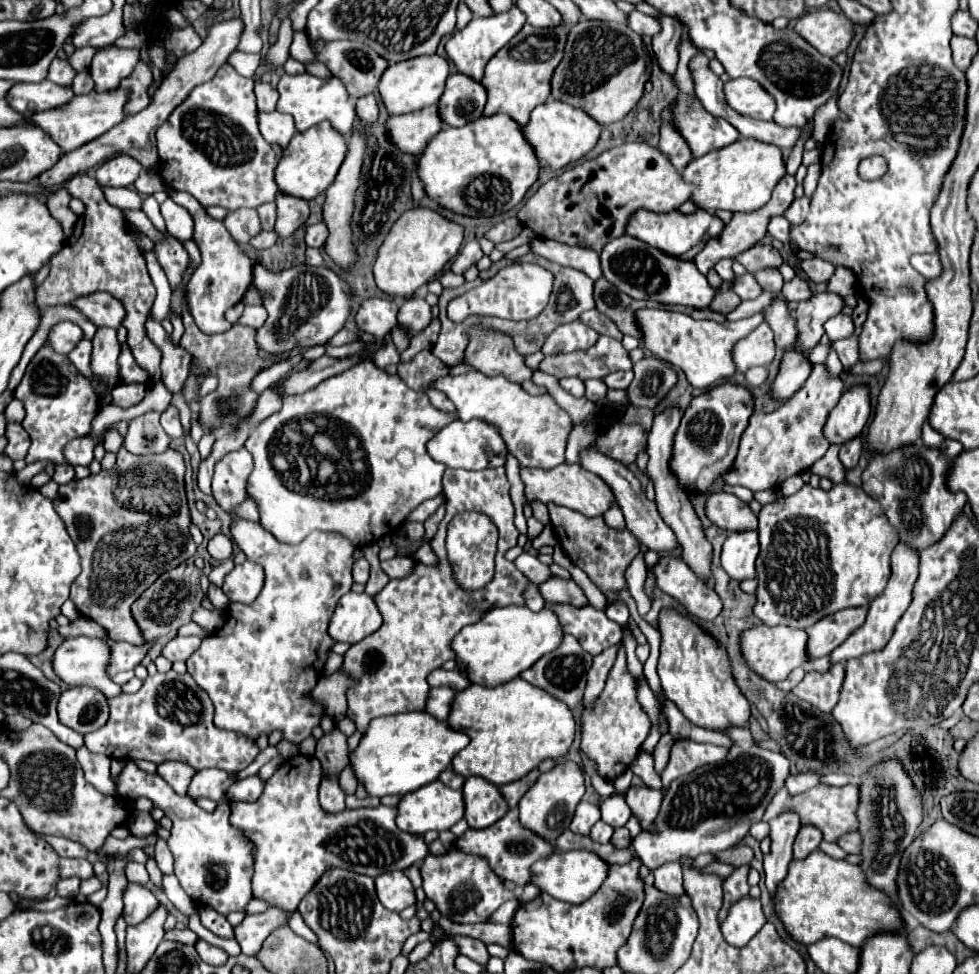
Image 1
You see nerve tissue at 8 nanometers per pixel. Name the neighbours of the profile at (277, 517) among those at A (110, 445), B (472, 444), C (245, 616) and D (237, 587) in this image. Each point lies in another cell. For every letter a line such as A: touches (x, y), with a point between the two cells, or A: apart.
A: apart
B: touches (430, 439)
C: touches (306, 537)
D: apart

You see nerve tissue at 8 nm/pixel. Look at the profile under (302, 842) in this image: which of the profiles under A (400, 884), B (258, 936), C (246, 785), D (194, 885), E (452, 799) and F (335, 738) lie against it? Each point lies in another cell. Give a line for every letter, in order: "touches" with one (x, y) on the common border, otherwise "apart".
A: touches (388, 871)
B: touches (279, 908)
C: touches (254, 799)
D: touches (251, 846)
E: touches (401, 828)
F: touches (320, 763)

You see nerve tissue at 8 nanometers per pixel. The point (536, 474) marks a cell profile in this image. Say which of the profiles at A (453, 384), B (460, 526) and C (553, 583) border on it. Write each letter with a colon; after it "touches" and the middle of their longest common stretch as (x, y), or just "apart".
A: touches (542, 467)
B: apart
C: apart

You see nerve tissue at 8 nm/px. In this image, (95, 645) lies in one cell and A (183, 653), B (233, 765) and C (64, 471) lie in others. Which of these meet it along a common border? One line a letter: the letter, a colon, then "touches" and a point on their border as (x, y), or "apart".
A: apart
B: touches (116, 697)
C: apart

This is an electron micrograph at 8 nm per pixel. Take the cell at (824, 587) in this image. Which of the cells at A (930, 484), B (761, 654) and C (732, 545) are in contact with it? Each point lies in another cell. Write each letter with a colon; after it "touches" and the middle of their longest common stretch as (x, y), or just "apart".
A: touches (882, 511)
B: touches (782, 625)
C: touches (758, 553)

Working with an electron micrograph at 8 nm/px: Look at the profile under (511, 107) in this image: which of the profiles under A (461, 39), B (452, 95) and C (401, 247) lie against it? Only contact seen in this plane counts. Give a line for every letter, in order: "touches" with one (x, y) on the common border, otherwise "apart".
A: touches (499, 50)
B: touches (486, 97)
C: apart

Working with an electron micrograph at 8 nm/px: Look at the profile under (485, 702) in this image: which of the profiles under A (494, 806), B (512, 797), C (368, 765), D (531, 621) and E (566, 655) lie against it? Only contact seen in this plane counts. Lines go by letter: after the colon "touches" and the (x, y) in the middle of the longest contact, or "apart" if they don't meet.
A: touches (483, 778)
B: touches (519, 778)
C: touches (462, 732)
D: touches (493, 686)
E: touches (547, 691)

